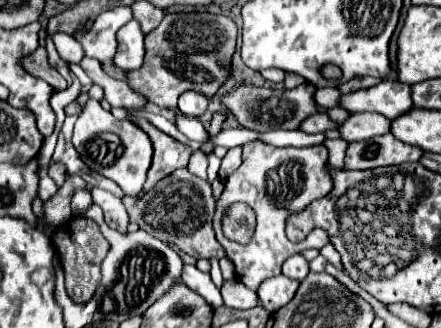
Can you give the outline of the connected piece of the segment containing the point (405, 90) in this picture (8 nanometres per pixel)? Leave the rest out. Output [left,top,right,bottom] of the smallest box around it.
[341,80,413,120]

